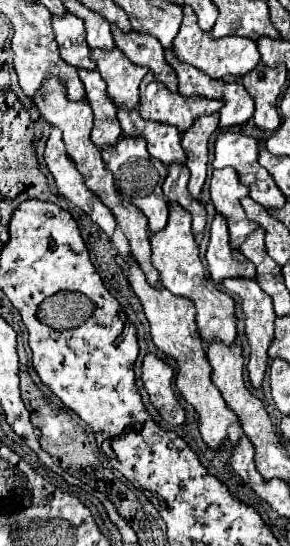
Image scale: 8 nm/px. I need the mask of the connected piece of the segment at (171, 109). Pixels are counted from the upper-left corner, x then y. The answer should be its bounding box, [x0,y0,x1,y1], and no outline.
[140,73,222,131]

